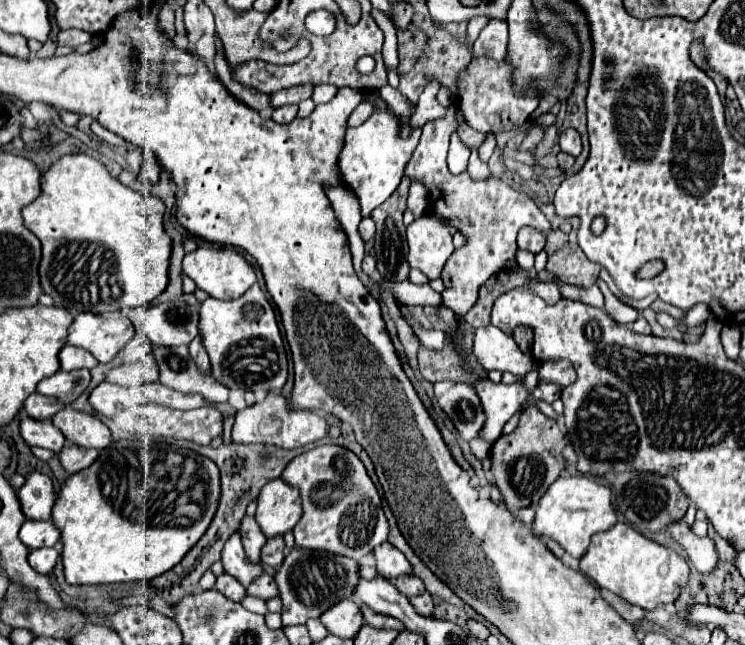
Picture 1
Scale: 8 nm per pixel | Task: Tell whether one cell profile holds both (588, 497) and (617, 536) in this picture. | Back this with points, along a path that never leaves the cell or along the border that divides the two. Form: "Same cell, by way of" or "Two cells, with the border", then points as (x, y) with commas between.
Two cells, with the border (580, 561), (589, 549), (591, 538), (599, 532), (610, 530), (618, 522)

